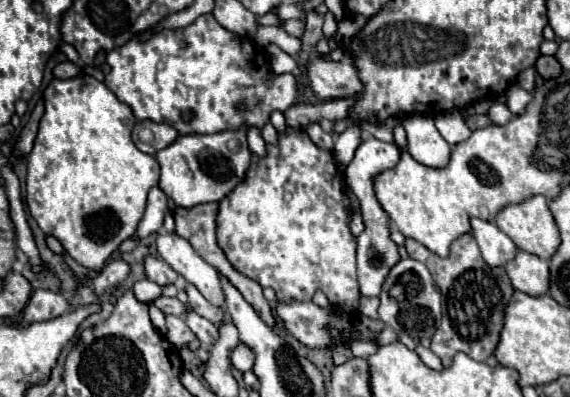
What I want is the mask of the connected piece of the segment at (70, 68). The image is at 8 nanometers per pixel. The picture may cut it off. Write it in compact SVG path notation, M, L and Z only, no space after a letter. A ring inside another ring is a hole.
M61 62L53 68L53 74L55 74L55 78L73 78L73 76L81 74L81 70L73 62Z

